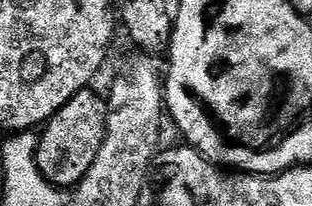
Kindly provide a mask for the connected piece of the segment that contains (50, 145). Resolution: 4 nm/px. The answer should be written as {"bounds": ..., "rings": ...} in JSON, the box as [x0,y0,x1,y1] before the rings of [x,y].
{"bounds":[38,89,108,188],"rings":[[[93,89],[82,90],[56,116],[52,116],[41,131],[38,140],[38,167],[40,172],[54,186],[59,188],[77,187],[84,180],[88,168],[96,164],[100,148],[104,144],[108,124],[108,102],[105,97],[93,94]]]}

